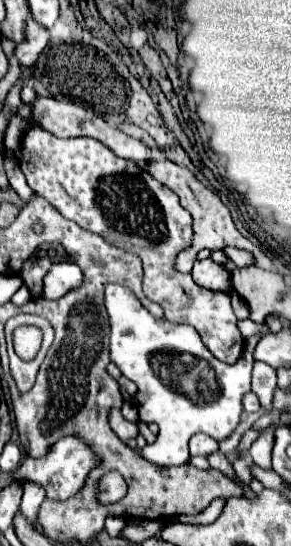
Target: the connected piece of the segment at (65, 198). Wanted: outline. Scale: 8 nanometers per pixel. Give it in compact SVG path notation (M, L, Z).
M36 127L24 133L20 169L28 185L50 201L66 219L100 233L110 245L136 253L144 263L144 293L164 309L172 323L192 325L212 355L228 365L244 351L244 339L236 327L230 295L210 291L194 283L192 275L178 273L172 265L176 255L192 243L192 217L178 203L178 195L140 171L136 163L116 157L96 139L56 139Z

